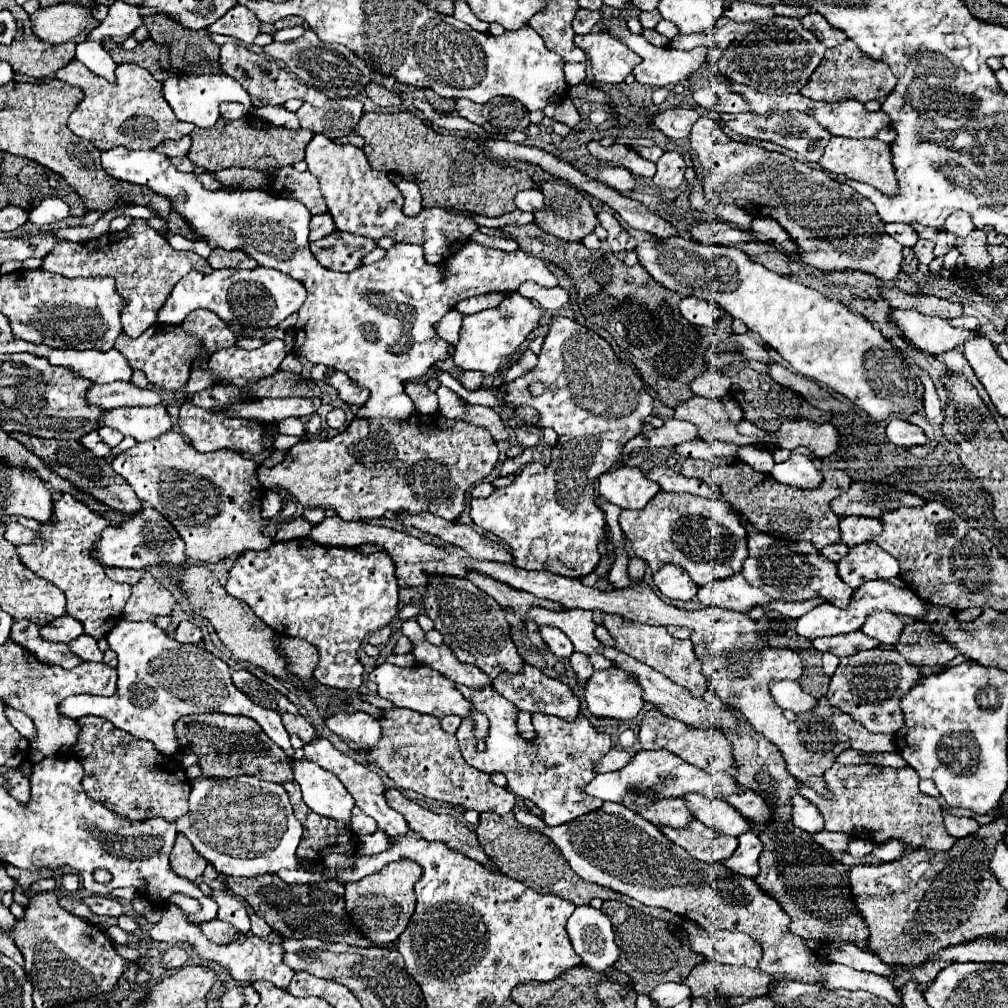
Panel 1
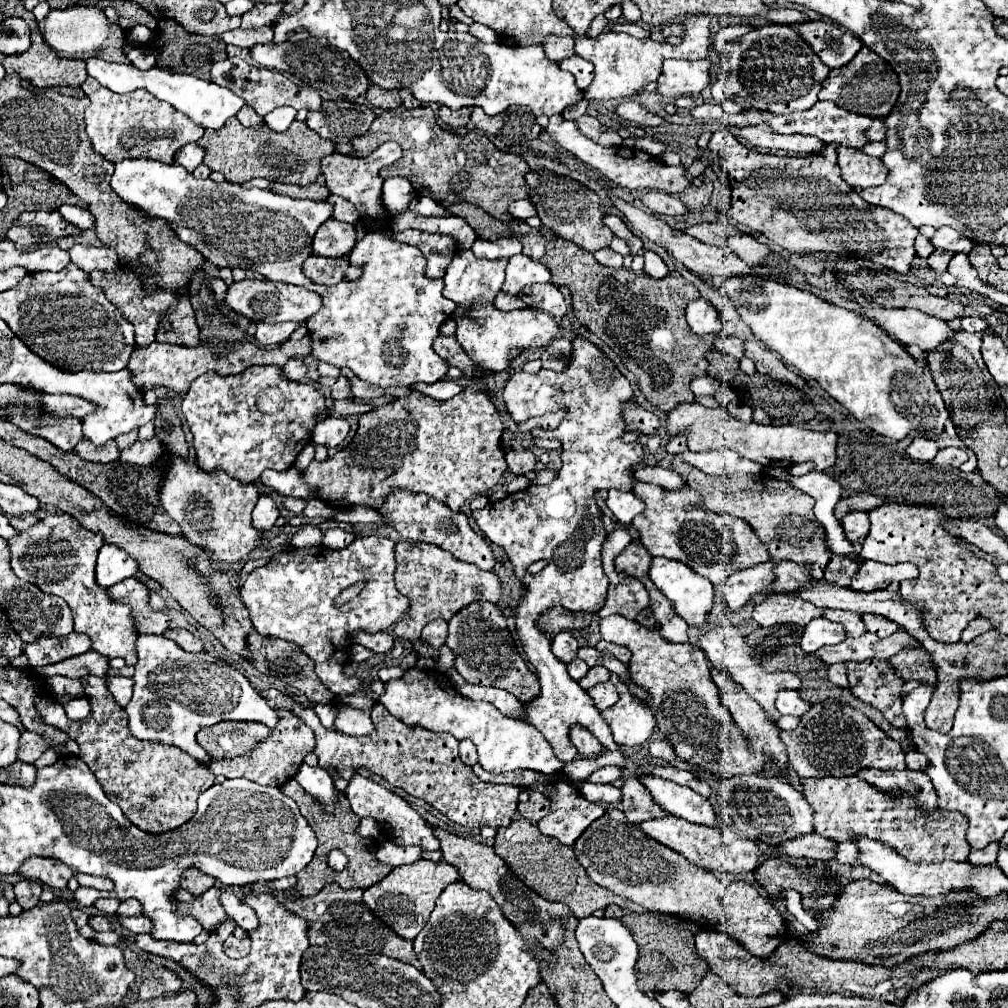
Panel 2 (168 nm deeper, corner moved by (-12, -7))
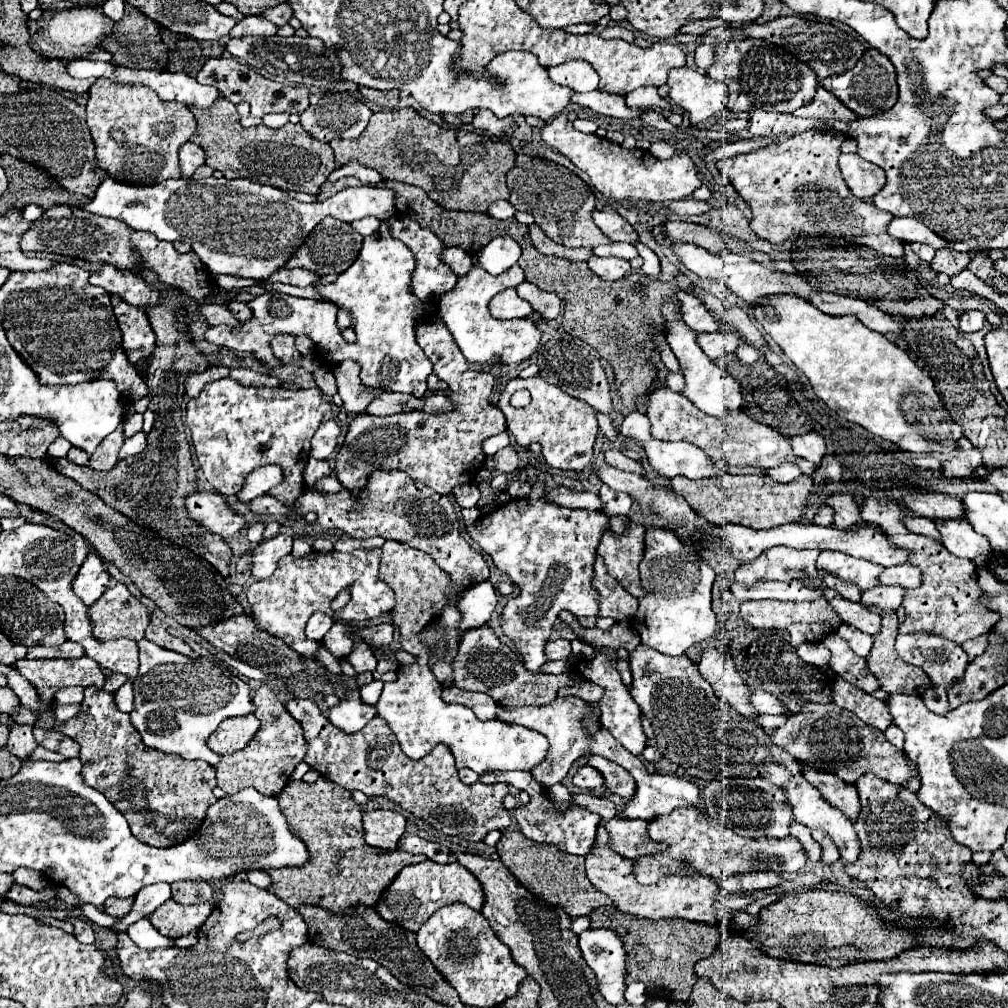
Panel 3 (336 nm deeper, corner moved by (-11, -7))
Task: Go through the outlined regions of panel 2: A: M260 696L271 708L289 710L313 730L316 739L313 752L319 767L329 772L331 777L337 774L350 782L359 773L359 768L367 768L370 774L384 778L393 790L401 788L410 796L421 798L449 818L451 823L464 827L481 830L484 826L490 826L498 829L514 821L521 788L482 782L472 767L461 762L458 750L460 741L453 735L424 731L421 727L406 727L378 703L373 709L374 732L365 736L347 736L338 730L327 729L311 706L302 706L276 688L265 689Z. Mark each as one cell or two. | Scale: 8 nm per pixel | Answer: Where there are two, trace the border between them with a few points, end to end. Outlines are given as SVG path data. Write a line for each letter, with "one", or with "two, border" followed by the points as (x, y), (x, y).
A: one

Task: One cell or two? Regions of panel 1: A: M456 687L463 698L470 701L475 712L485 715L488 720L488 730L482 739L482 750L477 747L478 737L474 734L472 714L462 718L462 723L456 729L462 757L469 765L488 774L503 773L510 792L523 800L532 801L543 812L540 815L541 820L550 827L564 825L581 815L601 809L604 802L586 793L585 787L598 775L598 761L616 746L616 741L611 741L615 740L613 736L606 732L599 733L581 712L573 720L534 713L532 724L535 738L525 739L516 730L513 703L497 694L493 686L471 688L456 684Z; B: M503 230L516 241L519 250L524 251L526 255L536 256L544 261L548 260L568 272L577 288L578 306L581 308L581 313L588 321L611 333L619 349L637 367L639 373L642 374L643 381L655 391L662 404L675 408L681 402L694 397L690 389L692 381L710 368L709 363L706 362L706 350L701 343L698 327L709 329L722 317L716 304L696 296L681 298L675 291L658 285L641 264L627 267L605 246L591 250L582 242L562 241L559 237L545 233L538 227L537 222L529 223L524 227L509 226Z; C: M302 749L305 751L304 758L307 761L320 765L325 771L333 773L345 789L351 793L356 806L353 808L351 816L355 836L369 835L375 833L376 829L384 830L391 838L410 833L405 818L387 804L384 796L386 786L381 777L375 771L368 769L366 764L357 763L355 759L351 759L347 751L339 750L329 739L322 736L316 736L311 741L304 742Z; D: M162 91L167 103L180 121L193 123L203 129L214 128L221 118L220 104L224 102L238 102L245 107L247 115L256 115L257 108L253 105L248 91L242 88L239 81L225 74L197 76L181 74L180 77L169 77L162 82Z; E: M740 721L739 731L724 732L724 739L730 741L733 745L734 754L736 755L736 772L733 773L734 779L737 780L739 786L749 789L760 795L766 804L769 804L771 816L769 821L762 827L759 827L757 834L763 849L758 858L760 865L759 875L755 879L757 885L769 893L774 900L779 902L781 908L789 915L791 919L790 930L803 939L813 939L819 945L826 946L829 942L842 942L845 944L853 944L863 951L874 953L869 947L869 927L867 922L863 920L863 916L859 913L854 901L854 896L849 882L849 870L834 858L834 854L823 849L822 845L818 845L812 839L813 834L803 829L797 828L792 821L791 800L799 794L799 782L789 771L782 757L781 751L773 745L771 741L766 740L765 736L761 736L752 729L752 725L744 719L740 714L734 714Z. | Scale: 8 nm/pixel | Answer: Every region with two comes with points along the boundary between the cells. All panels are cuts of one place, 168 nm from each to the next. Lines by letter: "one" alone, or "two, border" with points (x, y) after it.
A: one
B: two, border (681, 298), (677, 304), (678, 311), (697, 327)
C: two, border (356, 806), (370, 816), (378, 828)
D: one
E: one

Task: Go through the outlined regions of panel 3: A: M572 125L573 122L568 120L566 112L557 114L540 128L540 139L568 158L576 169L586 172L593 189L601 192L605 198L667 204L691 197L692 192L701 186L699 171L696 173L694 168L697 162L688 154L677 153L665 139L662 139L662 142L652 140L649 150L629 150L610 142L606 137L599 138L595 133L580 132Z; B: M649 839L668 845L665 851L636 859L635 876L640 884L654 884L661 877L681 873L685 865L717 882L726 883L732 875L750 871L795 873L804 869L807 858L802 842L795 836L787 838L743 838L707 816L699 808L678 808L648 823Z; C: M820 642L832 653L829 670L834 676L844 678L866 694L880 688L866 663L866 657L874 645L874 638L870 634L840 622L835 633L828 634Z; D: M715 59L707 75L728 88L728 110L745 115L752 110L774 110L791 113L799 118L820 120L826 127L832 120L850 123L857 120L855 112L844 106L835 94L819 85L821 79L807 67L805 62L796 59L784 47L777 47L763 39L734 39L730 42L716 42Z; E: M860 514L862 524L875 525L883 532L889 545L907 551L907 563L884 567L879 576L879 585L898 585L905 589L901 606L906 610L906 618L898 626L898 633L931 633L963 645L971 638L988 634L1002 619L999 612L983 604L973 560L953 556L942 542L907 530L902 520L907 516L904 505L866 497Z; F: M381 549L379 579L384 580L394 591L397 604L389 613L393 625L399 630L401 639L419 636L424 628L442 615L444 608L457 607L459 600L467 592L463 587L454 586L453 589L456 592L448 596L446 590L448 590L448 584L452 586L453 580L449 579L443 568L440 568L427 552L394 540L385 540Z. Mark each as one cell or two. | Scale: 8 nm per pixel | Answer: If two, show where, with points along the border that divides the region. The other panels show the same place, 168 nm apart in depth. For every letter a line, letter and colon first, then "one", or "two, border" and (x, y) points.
A: two, border (649, 150), (659, 159), (668, 159), (677, 153)
B: one
C: two, border (835, 633), (855, 653), (865, 658)
D: two, border (819, 85), (809, 102), (790, 112)
E: two, border (907, 563), (920, 571), (921, 581), (917, 587), (905, 589)
F: one

